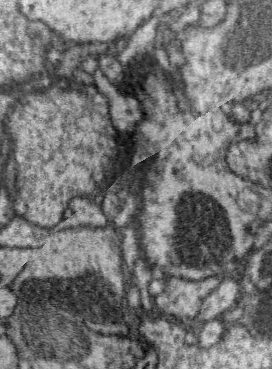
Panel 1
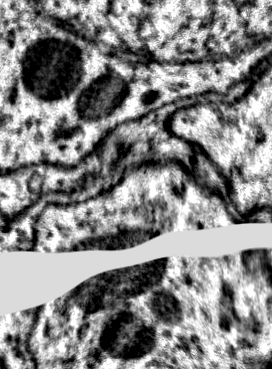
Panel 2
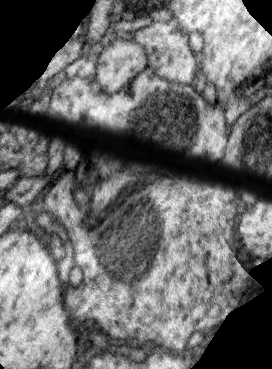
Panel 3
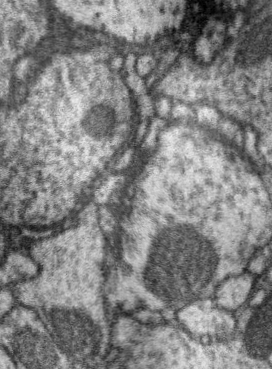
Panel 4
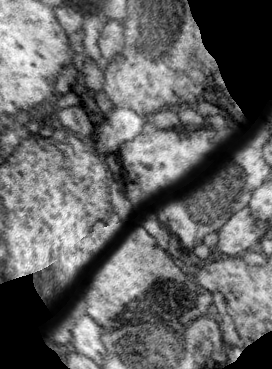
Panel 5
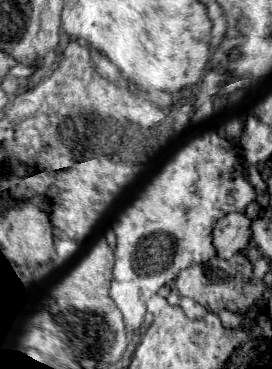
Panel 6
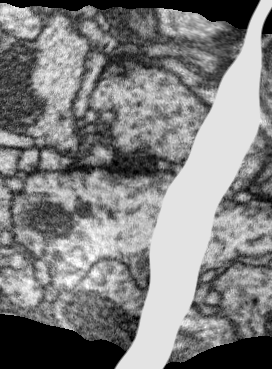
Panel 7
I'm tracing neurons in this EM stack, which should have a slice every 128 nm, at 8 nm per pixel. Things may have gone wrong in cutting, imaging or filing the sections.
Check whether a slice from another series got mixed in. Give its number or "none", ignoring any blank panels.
2

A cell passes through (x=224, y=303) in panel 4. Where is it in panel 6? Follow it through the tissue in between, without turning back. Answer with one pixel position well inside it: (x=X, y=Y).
(x=232, y=233)

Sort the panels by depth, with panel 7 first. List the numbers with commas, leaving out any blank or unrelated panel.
7, 1, 5, 4, 3, 6

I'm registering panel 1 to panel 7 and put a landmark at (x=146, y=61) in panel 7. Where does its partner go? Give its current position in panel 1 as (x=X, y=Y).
(x=22, y=158)

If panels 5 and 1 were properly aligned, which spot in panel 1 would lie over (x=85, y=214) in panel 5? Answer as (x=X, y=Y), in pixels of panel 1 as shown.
(x=78, y=173)

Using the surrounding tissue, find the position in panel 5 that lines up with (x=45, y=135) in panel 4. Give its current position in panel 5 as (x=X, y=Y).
(x=31, y=210)

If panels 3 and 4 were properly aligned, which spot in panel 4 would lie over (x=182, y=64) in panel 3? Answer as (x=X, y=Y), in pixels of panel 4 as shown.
(x=200, y=318)

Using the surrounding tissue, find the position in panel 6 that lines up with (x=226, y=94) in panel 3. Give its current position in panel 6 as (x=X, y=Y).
(x=141, y=308)

